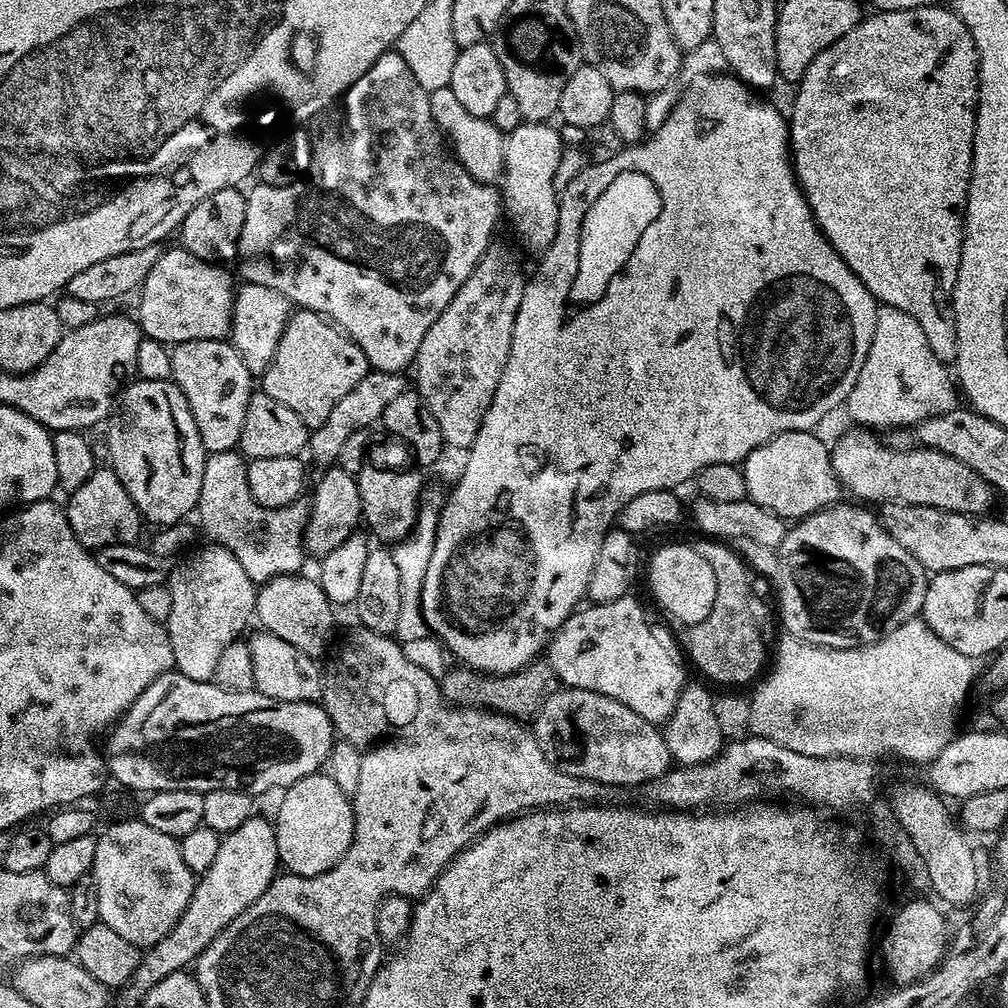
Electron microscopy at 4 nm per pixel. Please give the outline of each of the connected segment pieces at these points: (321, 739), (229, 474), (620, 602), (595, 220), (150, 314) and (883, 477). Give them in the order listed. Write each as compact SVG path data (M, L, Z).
M175 670L164 672L158 678L154 678L154 680L138 694L136 700L123 711L119 719L115 721L114 727L115 726L116 729L108 736L106 764L138 764L138 772L142 772L140 766L162 766L162 770L166 770L166 776L162 776L162 780L166 780L164 792L166 790L190 790L191 792L206 793L212 788L221 787L255 794L271 789L273 786L288 788L291 784L298 782L302 778L317 775L317 773L325 767L328 755L334 743L332 720L328 717L328 711L319 703L302 704L298 702L272 700L269 696L264 696L261 692L255 690L250 692L231 692L230 690L220 687L220 685L215 682L186 678Z
M239 451L213 452L205 459L202 490L198 505L199 527L213 545L230 550L253 584L264 586L276 576L290 577L299 573L306 557L304 528L308 525L310 504L307 499L296 500L290 510L267 508L254 502L246 460Z
M629 594L619 596L617 600L592 602L589 603L589 608L584 606L573 612L572 617L552 637L552 643L546 649L546 657L548 656L548 664L552 667L553 674L561 680L561 685L606 694L606 698L614 698L622 702L622 706L630 706L634 714L642 714L642 718L660 726L671 719L680 695L684 692L684 668L656 637L655 630L648 625L648 616L644 613L643 606L634 596Z
M647 171L623 172L602 190L602 198L592 208L592 260L600 256L628 256L638 247L638 238L646 234L646 226L655 224L663 214L662 198L656 181Z
M183 246L161 251L140 283L140 305L134 313L140 331L147 339L165 346L195 340L222 340L231 327L232 280L227 267L190 254Z
M840 436L830 448L832 465L836 476L845 489L848 488L860 498L872 498L875 502L897 500L918 506L934 506L938 510L957 512L963 516L980 518L992 504L993 485L980 476L966 462L950 458L933 448L912 446L909 452L883 452L880 448L871 448L864 444L861 448L852 448L848 436Z

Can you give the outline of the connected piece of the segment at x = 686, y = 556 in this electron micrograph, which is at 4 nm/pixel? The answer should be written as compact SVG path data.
M691 543L668 544L660 548L652 556L648 564L648 588L654 599L660 603L664 612L669 612L680 624L691 626L702 622L710 610L714 610L714 570L710 570L710 562L698 554L698 550Z

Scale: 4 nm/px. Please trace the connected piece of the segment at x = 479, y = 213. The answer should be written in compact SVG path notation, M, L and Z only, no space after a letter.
M389 50L383 52L350 86L342 97L344 113L340 120L332 120L320 129L315 129L312 138L312 161L307 176L290 186L266 186L257 183L256 188L246 192L246 222L242 222L240 247L238 249L238 265L243 279L249 284L270 286L270 290L278 290L293 305L309 311L319 311L331 316L348 334L357 346L366 354L369 365L378 372L403 371L406 364L411 365L416 358L418 346L422 346L422 338L426 338L426 330L434 326L434 322L450 306L450 302L458 294L462 285L475 272L485 252L493 243L492 231L496 228L496 219L502 216L502 200L495 187L482 184L474 179L446 147L445 137L440 127L430 114L429 92L422 90L418 82L414 82L414 74L406 66L399 52Z

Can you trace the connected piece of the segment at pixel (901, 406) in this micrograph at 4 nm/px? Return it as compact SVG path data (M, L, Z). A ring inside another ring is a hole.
M881 307L876 313L874 338L870 342L869 352L872 353L872 364L884 364L884 400L888 400L888 420L880 420L879 429L890 430L898 424L915 426L926 418L952 412L958 407L958 388L954 383L953 373L952 376L948 373L951 372L949 365L942 363L934 350L930 350L930 342L926 342L926 330L922 330L922 326L918 326L918 322L910 314L897 308Z

